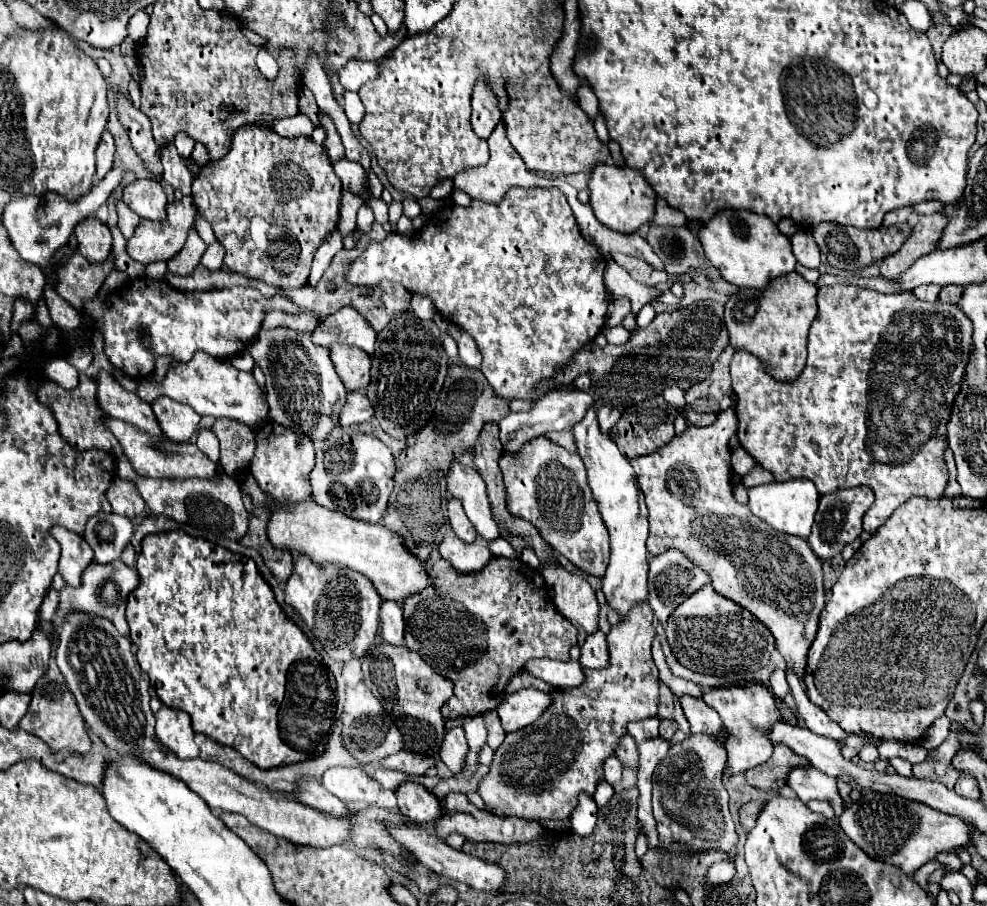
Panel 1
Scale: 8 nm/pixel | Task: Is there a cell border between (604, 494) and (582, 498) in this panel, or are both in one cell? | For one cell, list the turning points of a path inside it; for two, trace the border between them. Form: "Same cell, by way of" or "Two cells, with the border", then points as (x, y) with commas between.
Two cells, with the border (586, 470), (590, 491), (593, 491), (594, 499), (597, 501), (598, 504), (598, 511), (601, 511), (603, 522), (605, 522)

